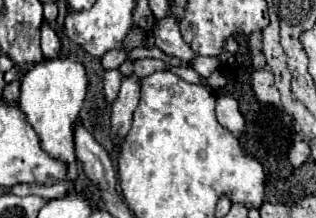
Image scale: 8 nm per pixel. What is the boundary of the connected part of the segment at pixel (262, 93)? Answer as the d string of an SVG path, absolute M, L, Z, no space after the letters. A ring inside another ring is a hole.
M256 70L252 72L252 88L258 102L276 104L280 102L280 94L274 88L274 76L270 70Z

